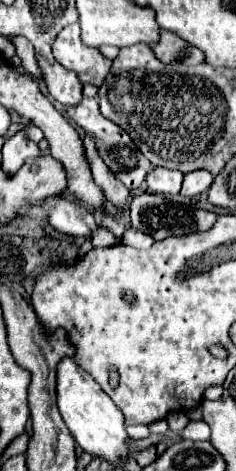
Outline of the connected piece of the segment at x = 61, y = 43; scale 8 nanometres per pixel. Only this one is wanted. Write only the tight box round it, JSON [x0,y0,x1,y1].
[52,25,112,87]

